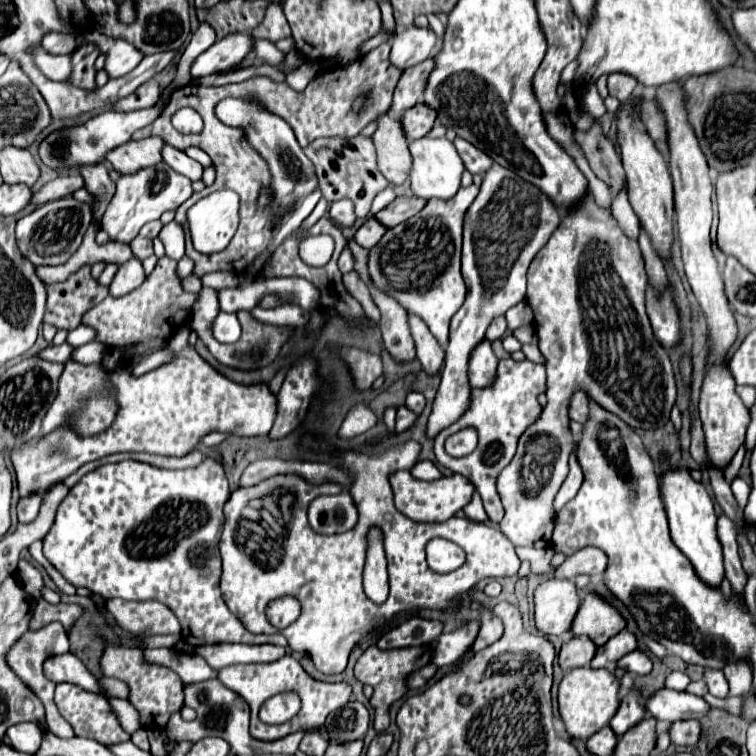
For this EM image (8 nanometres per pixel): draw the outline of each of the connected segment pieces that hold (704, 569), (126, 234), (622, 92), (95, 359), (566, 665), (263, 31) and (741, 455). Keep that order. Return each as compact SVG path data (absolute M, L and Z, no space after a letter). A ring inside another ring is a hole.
M660 467L660 469L662 469L662 473L660 473L662 489L660 491L662 491L662 499L664 499L668 523L670 523L672 541L688 557L696 575L700 575L700 579L704 583L708 583L708 587L720 589L720 585L724 581L724 555L722 555L722 545L718 541L718 533L716 533L718 515L714 511L714 503L712 503L710 495L706 493L704 485L696 483L690 477L690 471L686 467L674 467L674 469Z
M162 161L154 167L138 171L136 175L128 175L128 177L118 179L116 195L112 197L112 203L108 205L108 211L104 213L100 227L108 233L110 241L130 243L138 235L138 231L142 229L144 223L160 219L160 215L164 211L178 209L190 195L192 195L192 181L188 177L172 171Z
M610 73L608 75L608 91L618 101L626 101L632 95L636 83L638 81L632 75L626 75L626 73Z
M90 341L90 343L84 343L84 345L76 347L76 349L72 351L70 359L76 361L76 363L82 363L82 365L90 365L90 363L100 363L104 353L106 353L106 349L102 347L102 343Z
M568 639L562 649L560 649L560 667L564 669L576 669L576 667L586 667L590 665L592 657L596 653L596 645L590 639Z
M268 3L266 17L260 23L260 27L256 27L256 31L252 31L252 35L254 35L254 39L270 39L270 41L290 37L290 25L284 17L282 3Z
M743 444L736 452L736 455L733 457L732 461L730 462L730 465L728 465L728 467L726 467L726 469L724 470L724 478L729 484L739 474L739 470L745 458L745 454L746 449Z

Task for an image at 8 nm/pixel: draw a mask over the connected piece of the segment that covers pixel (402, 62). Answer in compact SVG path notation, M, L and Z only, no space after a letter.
M408 27L404 31L398 31L392 37L392 51L390 51L390 63L398 67L400 71L414 67L416 63L430 57L430 51L436 43L436 35L430 27Z

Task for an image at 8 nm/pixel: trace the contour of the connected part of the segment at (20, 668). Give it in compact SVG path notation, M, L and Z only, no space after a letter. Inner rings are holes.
M50 623L40 631L28 631L8 653L8 665L32 687L46 683L42 663L48 657L68 653L68 635L60 623Z

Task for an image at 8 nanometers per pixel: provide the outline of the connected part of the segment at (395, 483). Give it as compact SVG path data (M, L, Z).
M406 469L394 471L390 475L390 485L392 485L396 509L418 523L444 523L446 513L456 515L468 503L474 491L472 483L462 475L450 475L448 479L440 477L438 481L418 481Z

